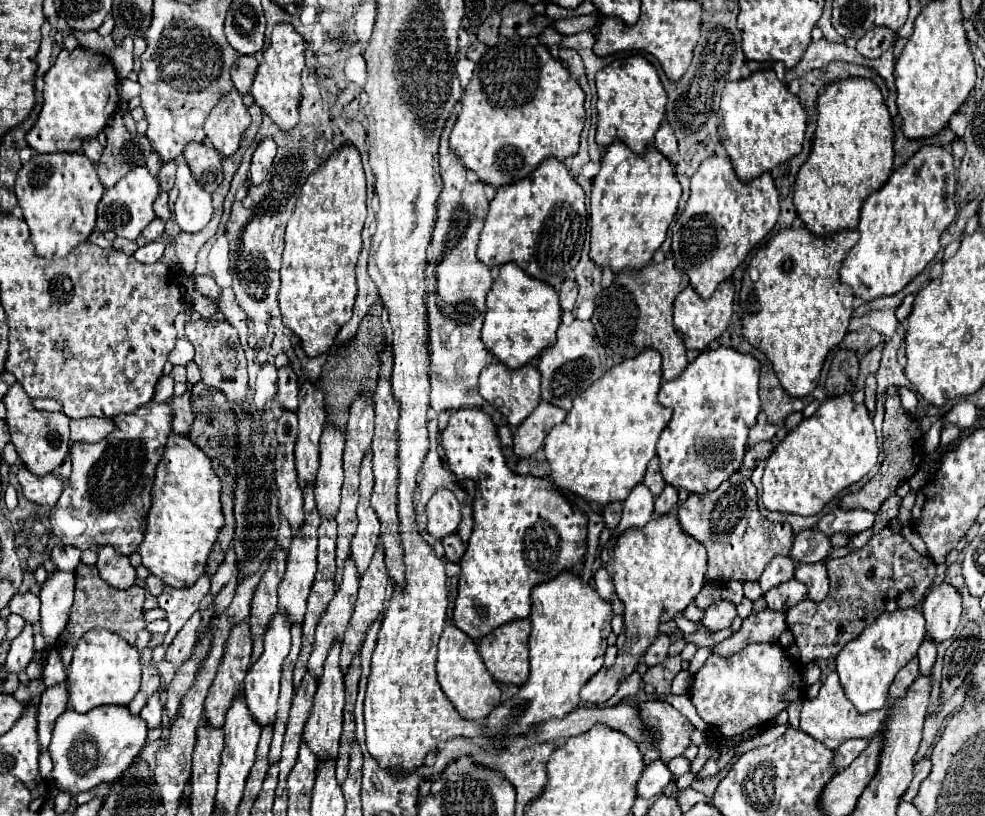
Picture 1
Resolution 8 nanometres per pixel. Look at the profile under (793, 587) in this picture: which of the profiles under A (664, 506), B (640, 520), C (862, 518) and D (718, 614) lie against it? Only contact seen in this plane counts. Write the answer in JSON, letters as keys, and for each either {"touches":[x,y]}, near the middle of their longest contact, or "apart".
{"A":"apart","B":"apart","C":"apart","D":"apart"}

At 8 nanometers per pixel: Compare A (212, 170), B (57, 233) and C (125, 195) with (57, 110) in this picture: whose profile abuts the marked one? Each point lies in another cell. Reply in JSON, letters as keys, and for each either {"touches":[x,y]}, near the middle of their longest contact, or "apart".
{"A":"apart","B":{"touches":[58,151]},"C":"apart"}

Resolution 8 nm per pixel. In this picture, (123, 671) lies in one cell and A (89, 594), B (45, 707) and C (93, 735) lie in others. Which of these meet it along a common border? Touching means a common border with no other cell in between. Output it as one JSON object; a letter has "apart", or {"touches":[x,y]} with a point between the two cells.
{"A":{"touches":[105,629]},"B":{"touches":[68,695]},"C":{"touches":[96,707]}}

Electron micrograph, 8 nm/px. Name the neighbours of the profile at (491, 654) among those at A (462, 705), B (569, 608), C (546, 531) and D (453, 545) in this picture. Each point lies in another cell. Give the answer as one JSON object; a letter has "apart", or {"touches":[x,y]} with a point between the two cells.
{"A":{"touches":[485,666]},"B":{"touches":[528,651]},"C":{"touches":[501,625]},"D":"apart"}

